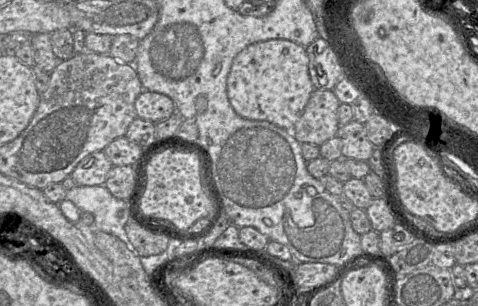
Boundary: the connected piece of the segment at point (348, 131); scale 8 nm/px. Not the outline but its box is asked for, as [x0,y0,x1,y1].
[336,119,374,161]

